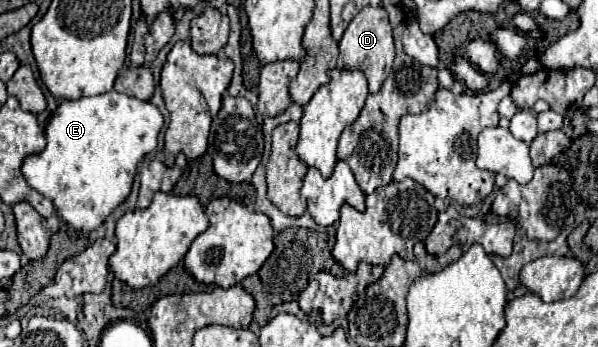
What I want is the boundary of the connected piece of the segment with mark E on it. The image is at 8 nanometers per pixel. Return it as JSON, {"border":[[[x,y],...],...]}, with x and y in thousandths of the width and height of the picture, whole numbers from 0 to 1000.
{"border":[[[192,256],[159,280],[135,280],[129,291],[102,291],[75,372],[79,424],[65,447],[45,447],[35,499],[52,545],[89,579],[99,631],[109,637],[115,660],[149,671],[172,648],[172,637],[216,568],[229,476],[242,447],[259,435],[269,366],[273,331],[256,297],[212,280]]]}

